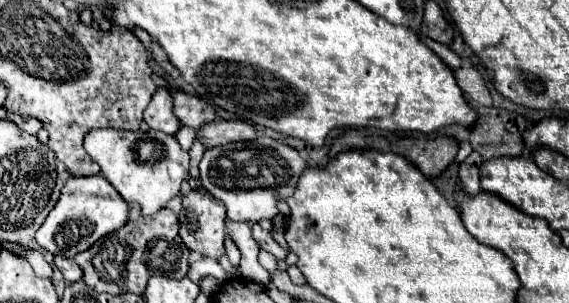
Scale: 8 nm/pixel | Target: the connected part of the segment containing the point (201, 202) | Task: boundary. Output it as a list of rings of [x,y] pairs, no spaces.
[[[196,187],[182,199],[182,211],[178,213],[180,219],[180,237],[188,245],[190,251],[198,251],[200,255],[220,259],[224,255],[224,237],[226,237],[226,207],[214,195],[210,195],[204,187]]]

